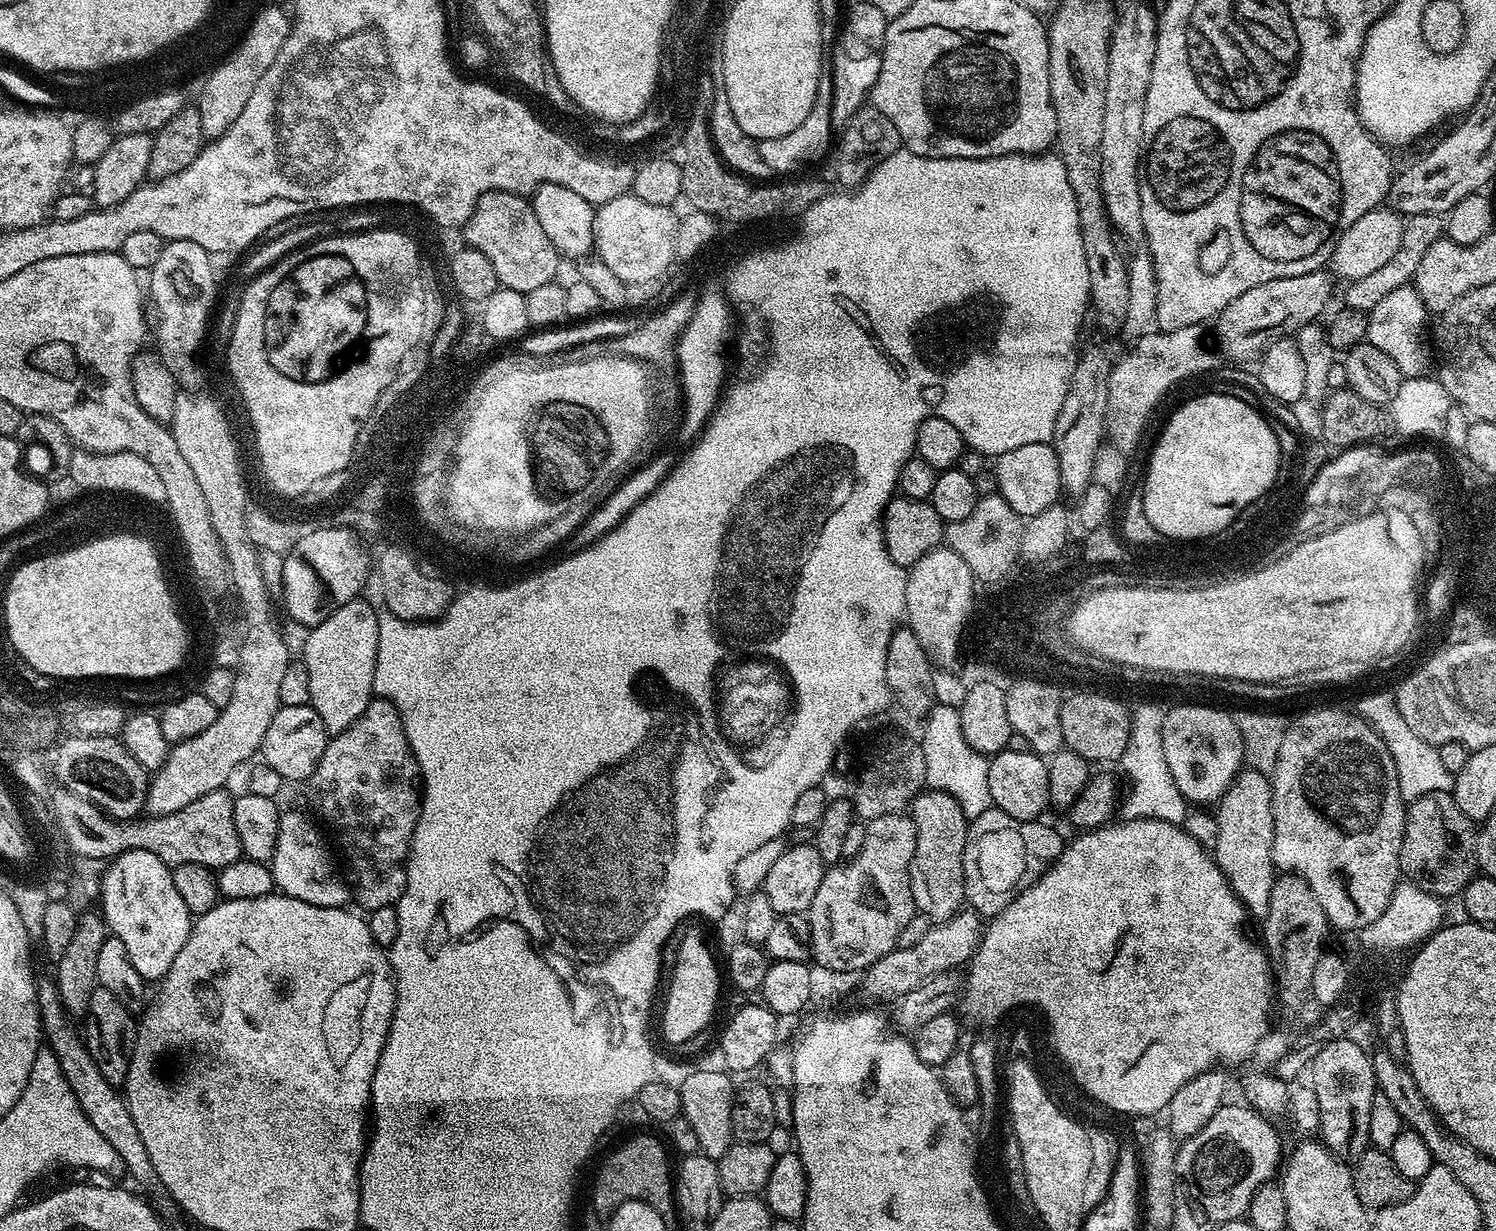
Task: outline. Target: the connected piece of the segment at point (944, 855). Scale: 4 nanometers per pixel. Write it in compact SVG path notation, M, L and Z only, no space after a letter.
M935 790L921 791L910 805L910 815L916 827L914 858L910 866L910 890L916 911L930 922L943 922L961 911L965 903L963 848L970 820L950 794Z

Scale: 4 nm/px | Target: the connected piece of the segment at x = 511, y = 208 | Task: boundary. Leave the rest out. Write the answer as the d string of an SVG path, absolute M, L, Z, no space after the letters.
M515 192L482 194L462 227L465 245L482 250L482 254L490 258L494 274L498 274L503 287L527 294L557 279L556 271L560 268L562 257L554 242L546 238L538 222L538 214L534 214L531 203L523 195Z

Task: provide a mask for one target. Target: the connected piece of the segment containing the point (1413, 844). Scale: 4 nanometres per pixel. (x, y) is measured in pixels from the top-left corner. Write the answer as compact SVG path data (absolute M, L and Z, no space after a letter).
M1431 792L1422 794L1422 798L1411 801L1406 808L1406 826L1400 847L1400 867L1403 875L1413 884L1430 894L1447 898L1459 897L1464 887L1478 875L1476 862L1476 833L1477 825L1462 810L1458 810L1456 800L1451 792Z

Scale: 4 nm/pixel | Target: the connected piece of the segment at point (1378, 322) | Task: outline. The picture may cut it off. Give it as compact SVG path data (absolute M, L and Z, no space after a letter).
M1405 286L1386 294L1386 298L1382 298L1382 302L1378 302L1378 306L1374 306L1371 312L1367 313L1367 318L1367 343L1378 346L1378 350L1389 355L1398 366L1401 377L1429 375L1432 352L1434 356L1433 341L1430 336L1428 341L1427 336L1430 313L1415 287Z

